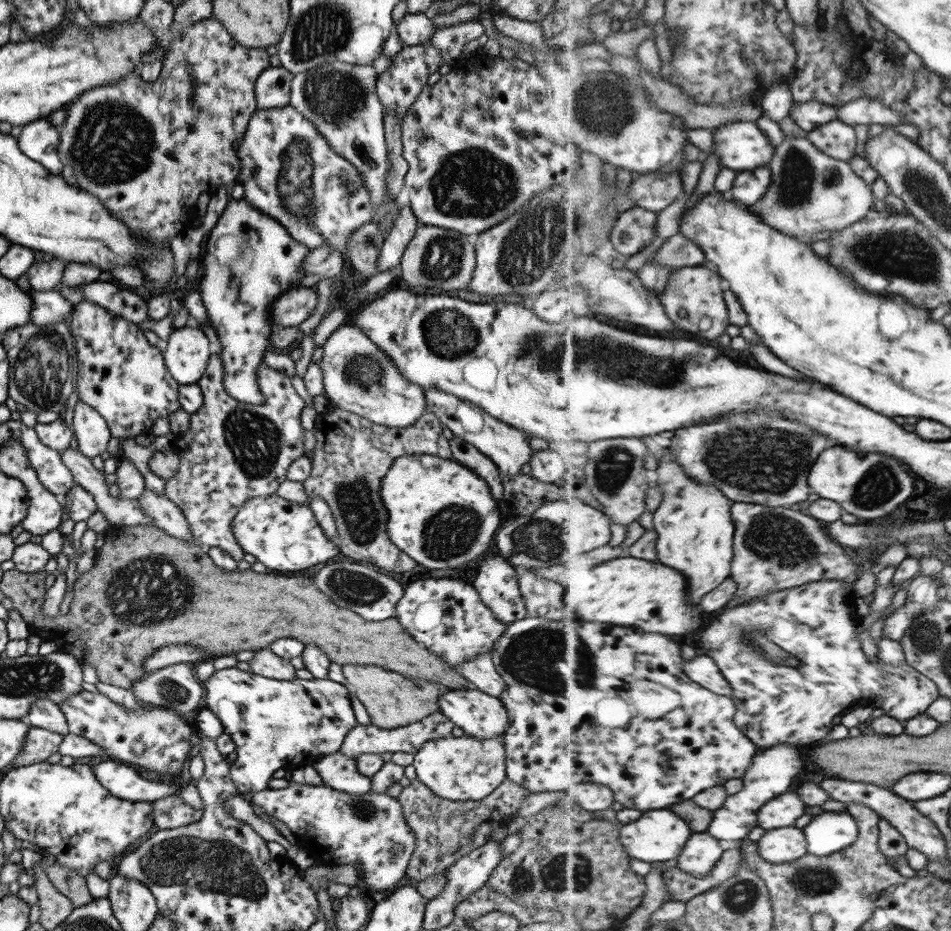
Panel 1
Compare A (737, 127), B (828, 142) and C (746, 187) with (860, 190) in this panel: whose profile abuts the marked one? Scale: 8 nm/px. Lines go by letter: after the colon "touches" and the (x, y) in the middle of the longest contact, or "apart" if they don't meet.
A: touches (772, 157)
B: touches (824, 151)
C: touches (770, 185)

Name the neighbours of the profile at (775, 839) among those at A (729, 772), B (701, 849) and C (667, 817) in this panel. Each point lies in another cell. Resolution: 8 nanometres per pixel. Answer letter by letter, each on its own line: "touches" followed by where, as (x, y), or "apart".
A: apart
B: apart
C: apart

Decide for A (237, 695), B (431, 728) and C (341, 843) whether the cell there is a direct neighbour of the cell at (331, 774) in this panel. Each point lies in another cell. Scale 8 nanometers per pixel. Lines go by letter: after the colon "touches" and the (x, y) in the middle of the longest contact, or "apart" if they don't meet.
A: touches (330, 753)
B: touches (345, 755)
C: touches (343, 791)

